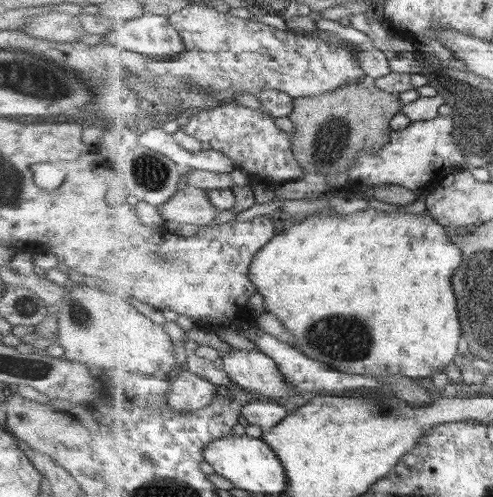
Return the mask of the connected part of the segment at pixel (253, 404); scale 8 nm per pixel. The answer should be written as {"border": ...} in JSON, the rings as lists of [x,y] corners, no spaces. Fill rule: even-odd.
{"border":[[[253,397],[242,411],[243,423],[257,424],[263,432],[276,427],[287,415],[281,404],[260,397]]]}

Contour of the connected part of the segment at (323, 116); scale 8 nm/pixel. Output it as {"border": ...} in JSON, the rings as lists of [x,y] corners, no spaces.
{"border":[[[366,82],[346,84],[338,90],[321,96],[305,96],[294,99],[293,112],[288,116],[295,123],[295,130],[290,140],[293,142],[292,151],[298,163],[309,174],[337,174],[351,168],[358,160],[358,154],[364,150],[375,152],[375,148],[383,148],[391,143],[391,119],[402,112],[405,104],[399,101],[399,93],[391,94]]]}

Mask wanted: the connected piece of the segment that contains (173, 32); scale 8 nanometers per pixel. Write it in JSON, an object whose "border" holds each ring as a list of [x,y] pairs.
{"border":[[[143,13],[140,17],[114,21],[111,28],[101,35],[100,41],[110,47],[115,47],[138,52],[154,59],[167,60],[180,52],[186,51],[186,44],[177,29],[170,23],[166,16]]]}

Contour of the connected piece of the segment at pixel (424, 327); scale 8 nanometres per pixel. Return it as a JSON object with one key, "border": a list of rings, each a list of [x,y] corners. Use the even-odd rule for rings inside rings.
{"border":[[[368,206],[363,212],[356,212],[353,216],[345,215],[341,216],[341,213],[333,210],[326,210],[322,212],[318,212],[313,216],[309,216],[306,219],[299,219],[298,221],[290,222],[287,226],[281,231],[279,234],[275,235],[273,239],[271,239],[270,243],[267,243],[265,247],[262,248],[261,251],[255,255],[254,262],[250,266],[250,277],[251,280],[257,285],[258,292],[262,295],[264,302],[267,304],[266,310],[271,314],[274,314],[276,318],[278,318],[284,325],[291,331],[293,337],[295,337],[295,348],[299,348],[305,356],[309,356],[309,358],[315,358],[315,360],[335,369],[340,372],[345,372],[346,374],[359,374],[366,375],[366,370],[370,369],[370,376],[375,377],[389,377],[389,375],[401,375],[415,378],[434,378],[438,373],[444,373],[445,368],[455,360],[455,356],[457,356],[457,346],[459,342],[461,342],[461,322],[459,322],[459,314],[457,314],[457,296],[455,296],[455,292],[453,292],[453,284],[451,284],[451,276],[453,276],[453,272],[459,268],[459,264],[463,262],[463,252],[461,252],[461,248],[459,246],[455,246],[453,244],[453,239],[447,236],[447,232],[445,232],[445,228],[442,224],[438,223],[438,220],[435,220],[430,214],[426,214],[424,211],[421,214],[411,214],[411,213],[399,213],[391,212],[387,213],[386,211],[379,212],[378,209],[372,208]]]}

